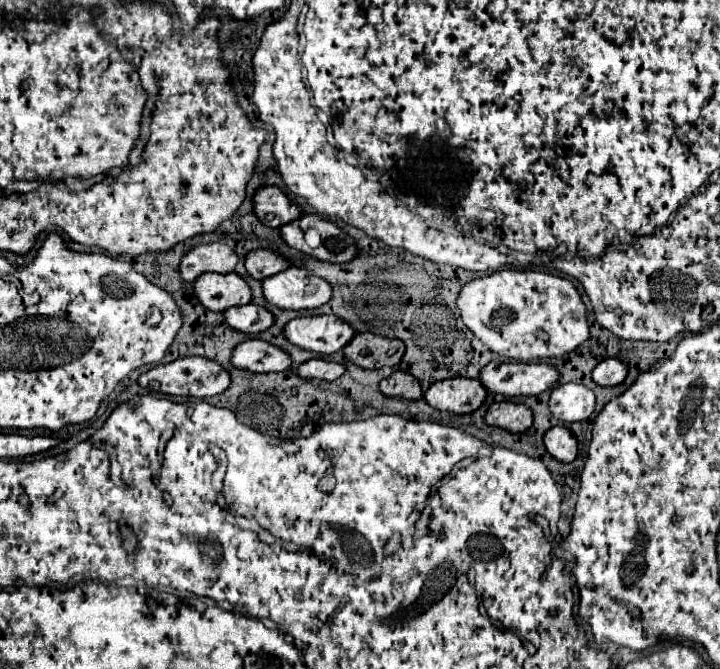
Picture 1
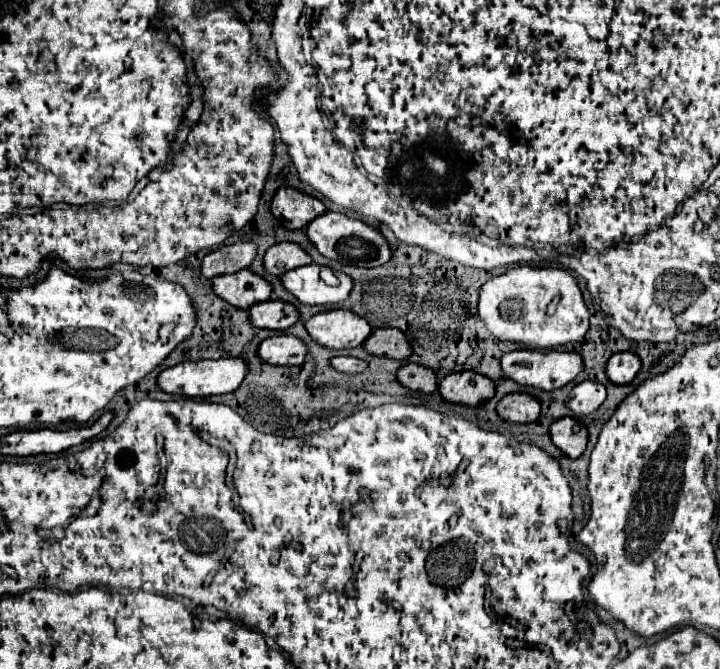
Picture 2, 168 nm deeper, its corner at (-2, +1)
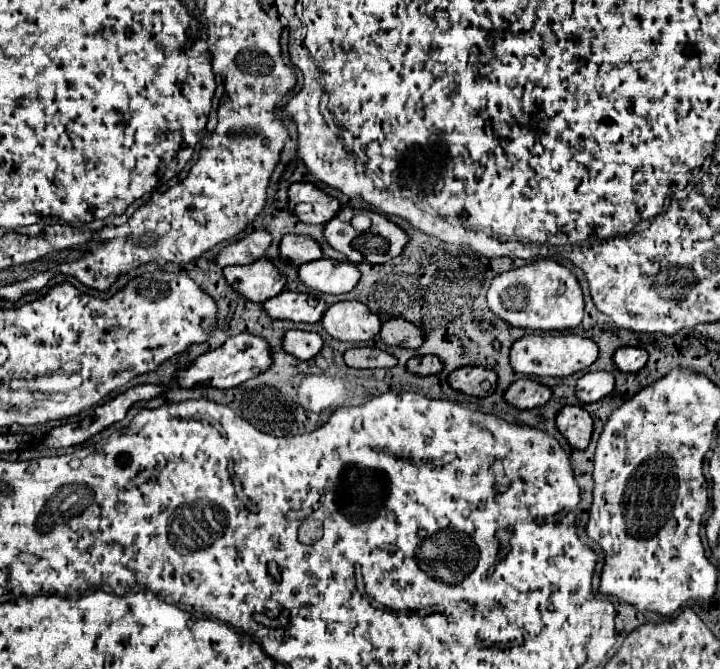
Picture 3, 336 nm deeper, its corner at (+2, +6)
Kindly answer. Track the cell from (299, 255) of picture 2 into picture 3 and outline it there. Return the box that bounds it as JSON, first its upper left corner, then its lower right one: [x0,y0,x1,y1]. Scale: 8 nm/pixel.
[279,235,323,267]

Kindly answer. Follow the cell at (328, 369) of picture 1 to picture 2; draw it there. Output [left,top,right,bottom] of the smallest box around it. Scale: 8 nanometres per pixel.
[331,356,367,374]

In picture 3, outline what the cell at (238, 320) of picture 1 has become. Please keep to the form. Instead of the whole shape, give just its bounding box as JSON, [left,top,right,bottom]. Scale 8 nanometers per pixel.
[263,291,327,323]

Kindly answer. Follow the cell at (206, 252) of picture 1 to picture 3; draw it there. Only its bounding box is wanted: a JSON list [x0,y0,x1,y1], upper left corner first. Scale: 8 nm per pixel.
[217,231,271,269]

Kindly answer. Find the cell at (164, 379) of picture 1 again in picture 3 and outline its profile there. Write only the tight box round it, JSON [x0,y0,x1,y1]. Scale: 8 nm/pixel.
[175,335,271,389]

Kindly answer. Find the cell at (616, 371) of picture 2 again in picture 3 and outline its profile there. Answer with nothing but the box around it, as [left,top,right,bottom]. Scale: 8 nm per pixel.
[613,347,647,373]

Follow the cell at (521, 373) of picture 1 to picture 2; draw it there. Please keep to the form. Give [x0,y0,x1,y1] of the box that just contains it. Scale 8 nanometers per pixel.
[501,350,583,390]

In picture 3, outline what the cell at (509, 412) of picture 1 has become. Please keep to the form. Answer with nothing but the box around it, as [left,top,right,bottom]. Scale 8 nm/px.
[503,379,551,409]

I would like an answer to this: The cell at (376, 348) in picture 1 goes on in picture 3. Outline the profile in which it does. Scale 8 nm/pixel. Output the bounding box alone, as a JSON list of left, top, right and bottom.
[379,319,423,349]

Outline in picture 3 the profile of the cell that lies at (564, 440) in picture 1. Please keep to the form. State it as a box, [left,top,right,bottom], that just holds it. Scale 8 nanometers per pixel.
[557,407,593,449]

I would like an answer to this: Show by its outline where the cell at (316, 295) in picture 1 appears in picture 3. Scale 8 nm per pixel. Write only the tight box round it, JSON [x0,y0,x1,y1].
[297,257,361,295]

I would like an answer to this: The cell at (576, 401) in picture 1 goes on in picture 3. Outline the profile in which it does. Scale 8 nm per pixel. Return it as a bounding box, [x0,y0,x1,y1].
[575,371,615,405]

